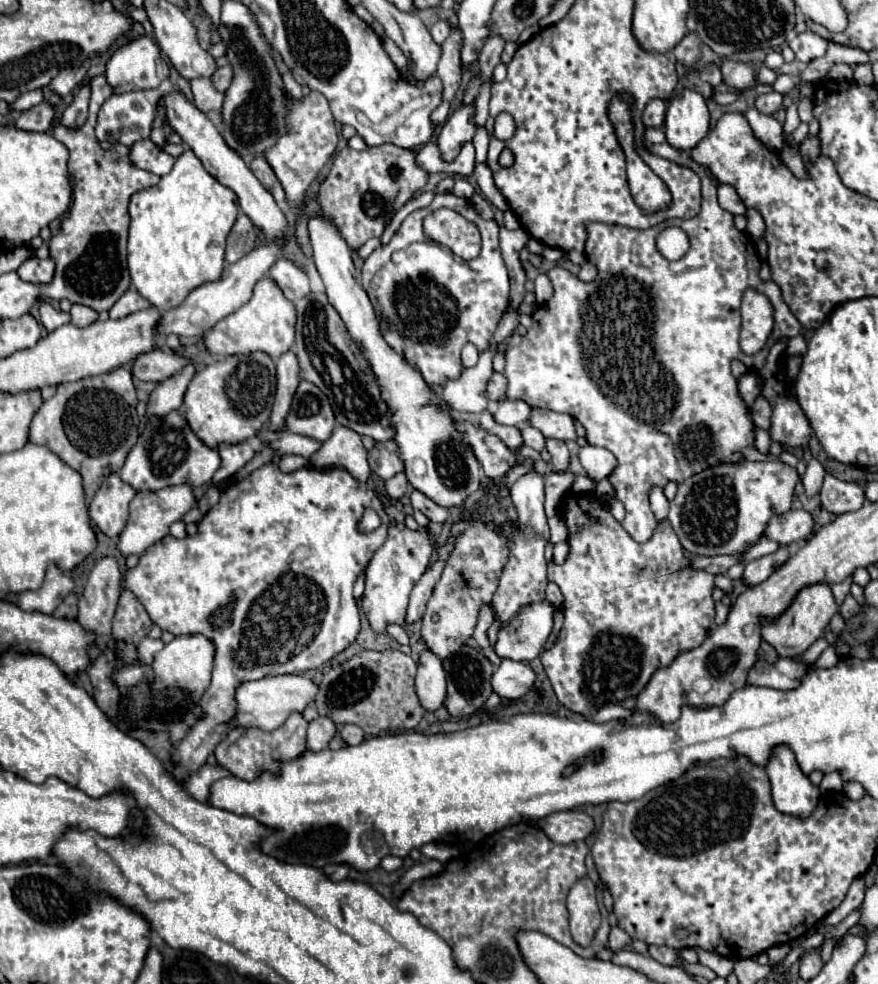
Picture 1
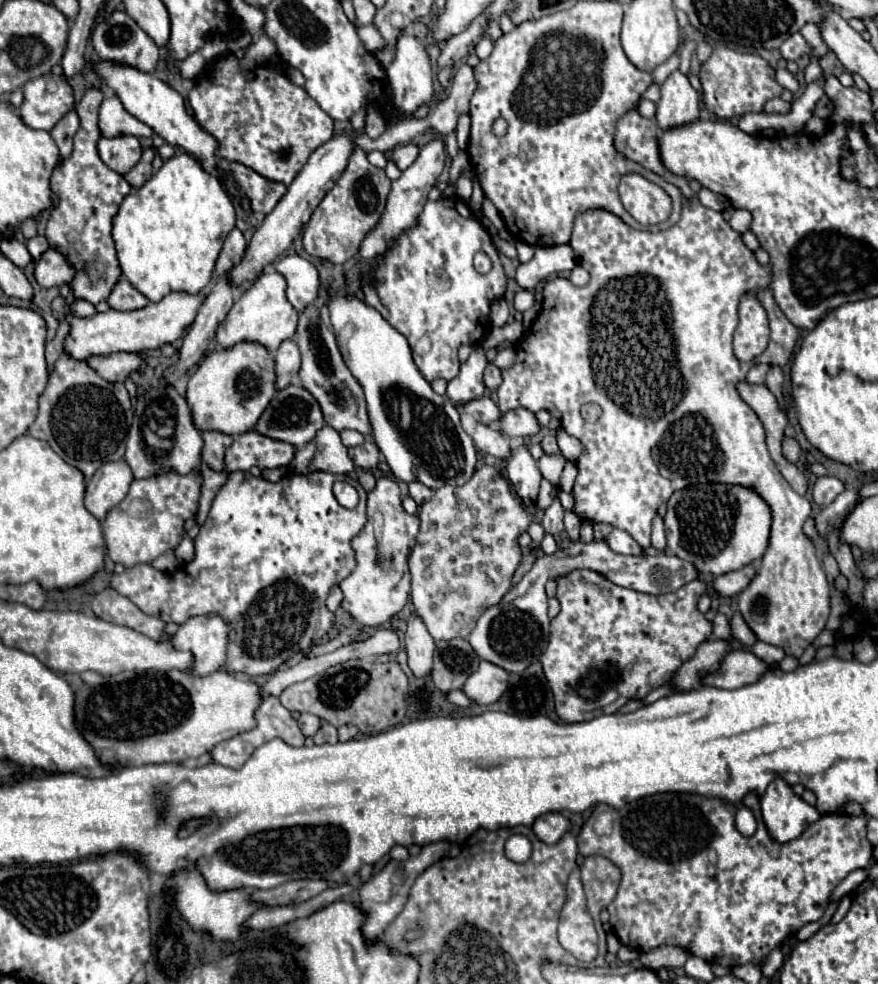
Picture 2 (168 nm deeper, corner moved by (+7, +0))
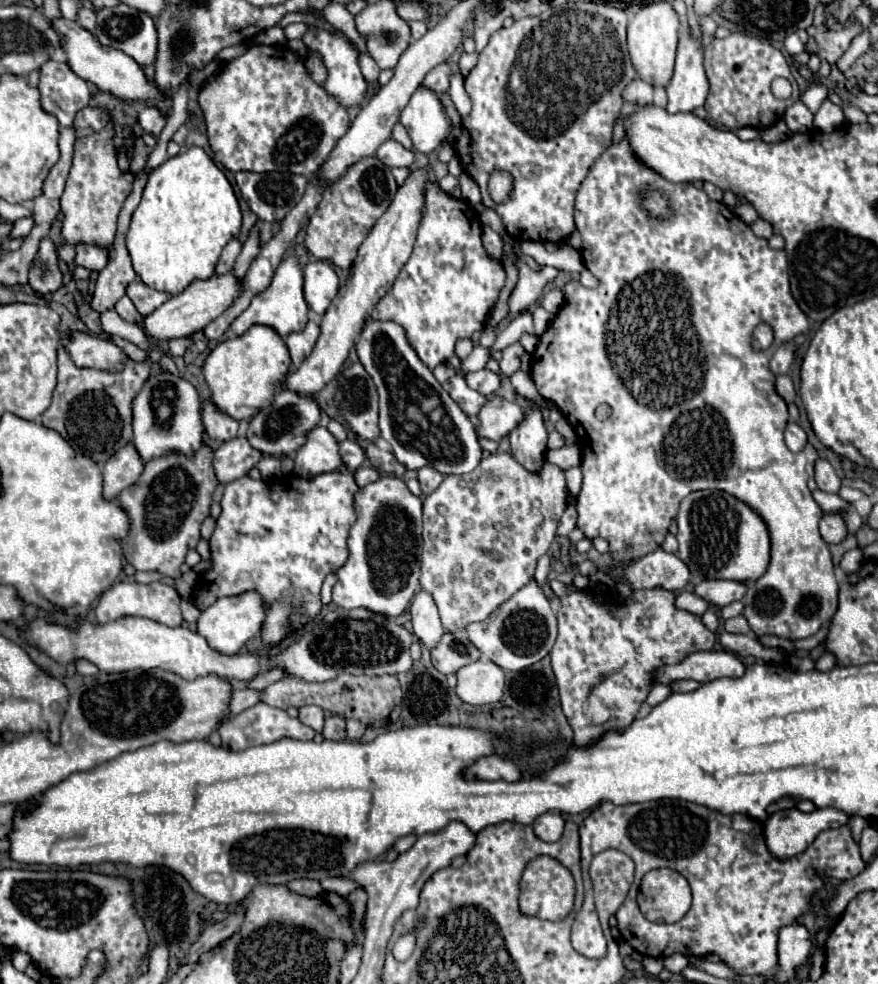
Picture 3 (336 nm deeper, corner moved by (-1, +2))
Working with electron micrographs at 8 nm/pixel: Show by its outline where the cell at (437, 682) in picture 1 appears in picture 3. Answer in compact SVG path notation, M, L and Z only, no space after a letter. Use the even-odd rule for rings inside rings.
M420 589L414 595L410 603L410 615L412 615L412 625L414 625L412 631L420 639L420 643L428 649L436 647L444 633L444 627L438 617L436 603L432 601L432 595L428 591Z

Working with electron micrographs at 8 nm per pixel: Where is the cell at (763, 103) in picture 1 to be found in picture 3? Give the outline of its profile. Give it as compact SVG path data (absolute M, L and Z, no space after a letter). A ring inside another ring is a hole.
M796 101L784 111L784 121L792 133L806 133L808 129L812 129L812 119L814 115L802 101Z

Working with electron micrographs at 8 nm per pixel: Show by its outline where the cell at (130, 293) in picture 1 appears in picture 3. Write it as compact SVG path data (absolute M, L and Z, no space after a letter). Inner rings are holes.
M136 279L136 281L132 281L132 283L128 285L126 295L132 299L132 303L136 305L138 313L140 313L142 317L146 317L148 313L156 311L162 303L166 303L166 301L170 299L168 293L164 293L164 291L156 291L156 289L150 289L150 287L146 287L140 279Z

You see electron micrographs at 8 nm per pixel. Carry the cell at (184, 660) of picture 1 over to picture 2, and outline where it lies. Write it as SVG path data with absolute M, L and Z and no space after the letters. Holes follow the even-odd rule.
M192 617L170 639L178 651L188 651L194 657L190 673L196 677L218 671L226 655L228 625L220 617Z

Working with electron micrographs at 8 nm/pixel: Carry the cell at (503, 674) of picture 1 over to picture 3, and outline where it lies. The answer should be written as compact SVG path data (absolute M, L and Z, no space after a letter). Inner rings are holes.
M478 659L472 665L464 665L464 669L458 669L456 677L456 695L464 703L492 705L502 697L504 671L488 659Z

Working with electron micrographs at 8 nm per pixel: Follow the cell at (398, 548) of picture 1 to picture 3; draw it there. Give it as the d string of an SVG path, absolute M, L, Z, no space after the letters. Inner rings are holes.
M382 475L354 495L356 521L348 531L348 561L336 571L338 581L332 589L332 601L344 609L370 609L386 617L398 617L410 605L420 587L420 557L422 557L422 501L412 495L406 483L398 477Z

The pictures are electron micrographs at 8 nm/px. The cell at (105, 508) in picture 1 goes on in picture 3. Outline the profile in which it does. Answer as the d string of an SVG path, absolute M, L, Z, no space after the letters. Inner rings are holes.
M134 443L124 445L120 453L114 453L102 467L104 475L104 497L114 499L122 489L128 485L134 485L144 469L144 463L140 461L140 455L136 453Z

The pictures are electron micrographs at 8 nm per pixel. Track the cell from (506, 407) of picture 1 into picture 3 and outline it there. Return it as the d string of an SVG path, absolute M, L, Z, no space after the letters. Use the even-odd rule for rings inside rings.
M456 375L456 377L450 379L450 397L470 417L476 415L480 411L480 407L486 403L486 397L480 395L480 393L476 393L474 389L470 389L460 375Z

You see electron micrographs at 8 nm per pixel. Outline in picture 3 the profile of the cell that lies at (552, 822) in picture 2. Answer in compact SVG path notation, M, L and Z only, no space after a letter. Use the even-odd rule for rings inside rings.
M544 813L536 817L532 829L542 841L558 841L564 831L564 819L560 817L560 813Z

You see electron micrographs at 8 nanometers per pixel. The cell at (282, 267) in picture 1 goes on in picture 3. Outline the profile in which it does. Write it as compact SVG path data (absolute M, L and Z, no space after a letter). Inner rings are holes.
M314 261L304 267L304 297L310 309L324 315L340 287L338 275L330 263Z

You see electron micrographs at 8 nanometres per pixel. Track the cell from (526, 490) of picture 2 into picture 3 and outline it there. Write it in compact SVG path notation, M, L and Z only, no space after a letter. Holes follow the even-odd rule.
M530 407L524 413L524 419L510 433L512 455L522 463L528 471L538 471L546 453L546 427L538 407Z

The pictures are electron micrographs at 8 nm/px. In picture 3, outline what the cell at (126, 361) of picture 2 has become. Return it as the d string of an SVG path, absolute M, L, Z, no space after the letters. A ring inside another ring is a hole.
M82 331L62 333L62 345L70 353L76 367L94 367L94 369L120 369L126 361L126 353L114 343L100 337L92 337Z

